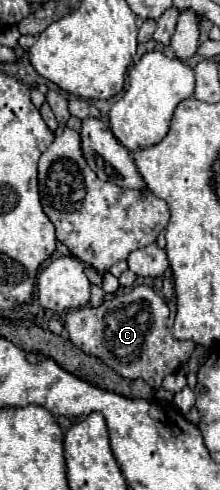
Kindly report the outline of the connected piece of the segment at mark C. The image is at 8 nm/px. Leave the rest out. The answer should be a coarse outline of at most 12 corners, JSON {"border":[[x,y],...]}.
{"border":[[148,285],[68,311],[70,341],[124,379],[162,379],[196,343],[174,339]]}

